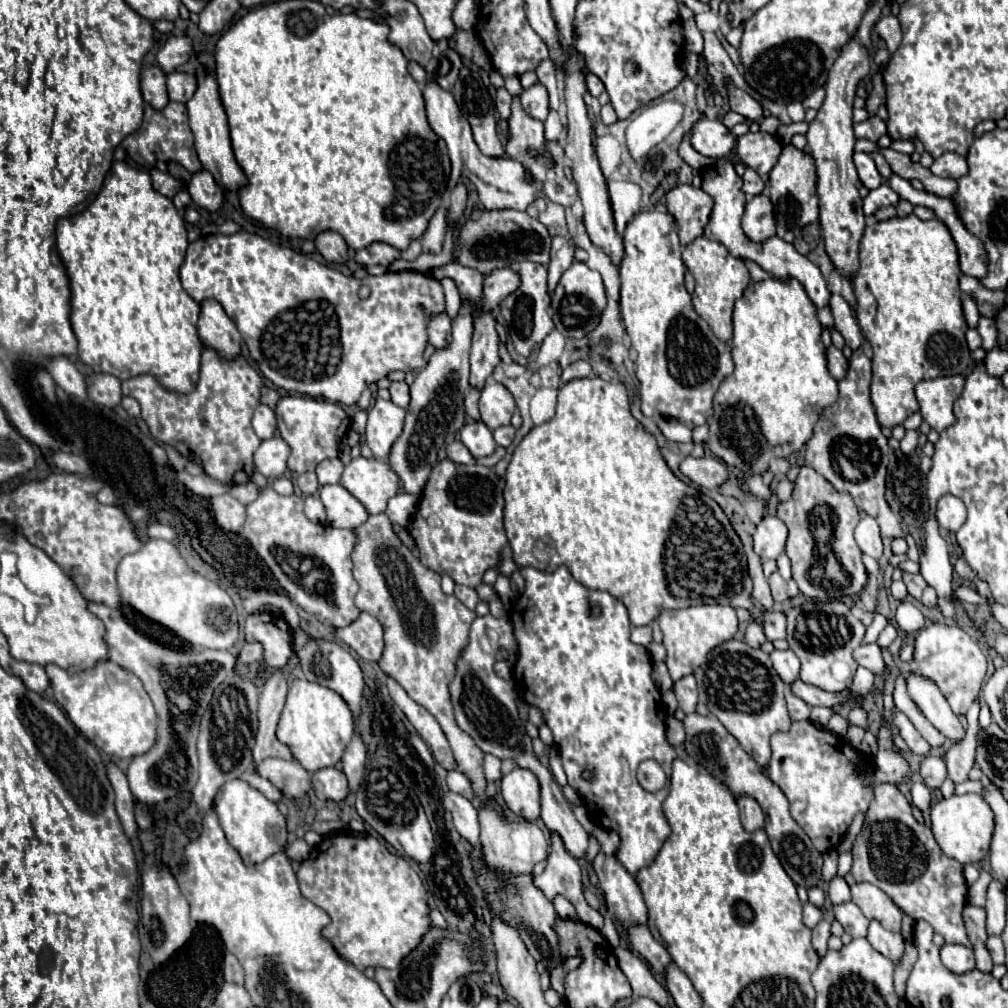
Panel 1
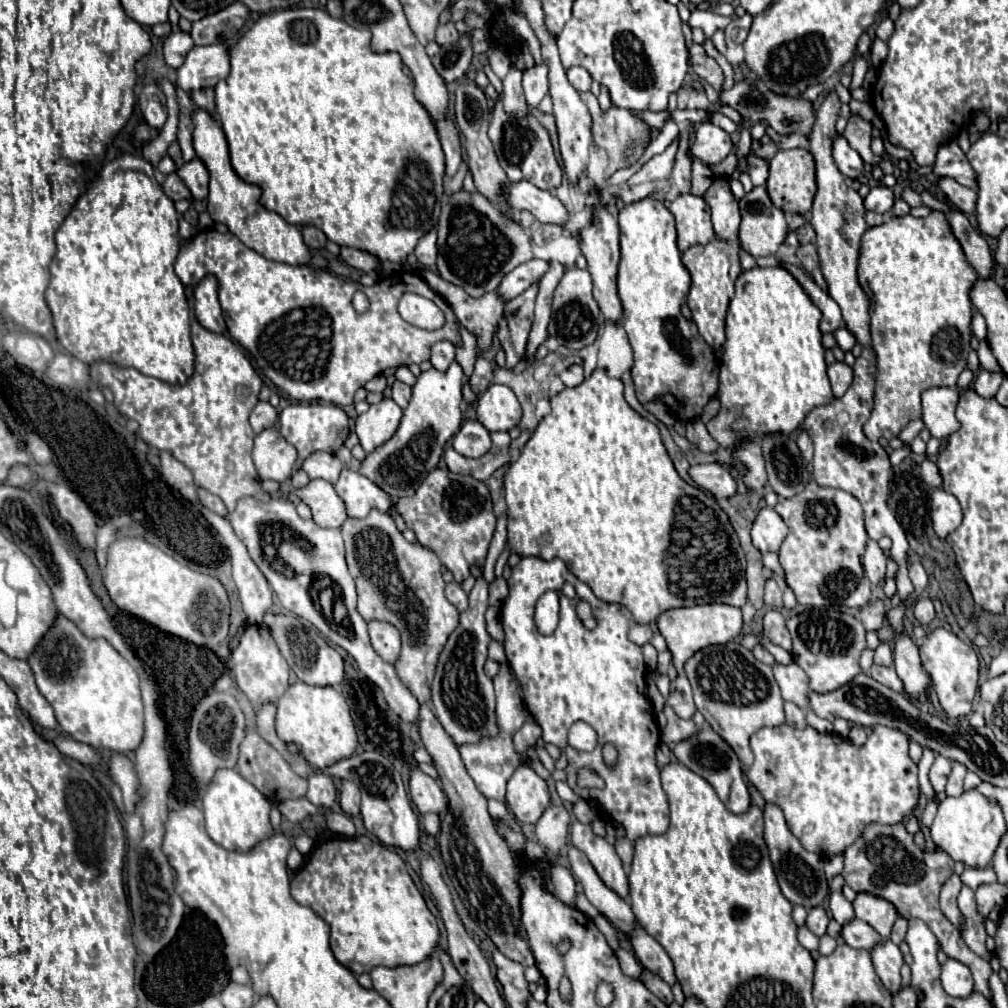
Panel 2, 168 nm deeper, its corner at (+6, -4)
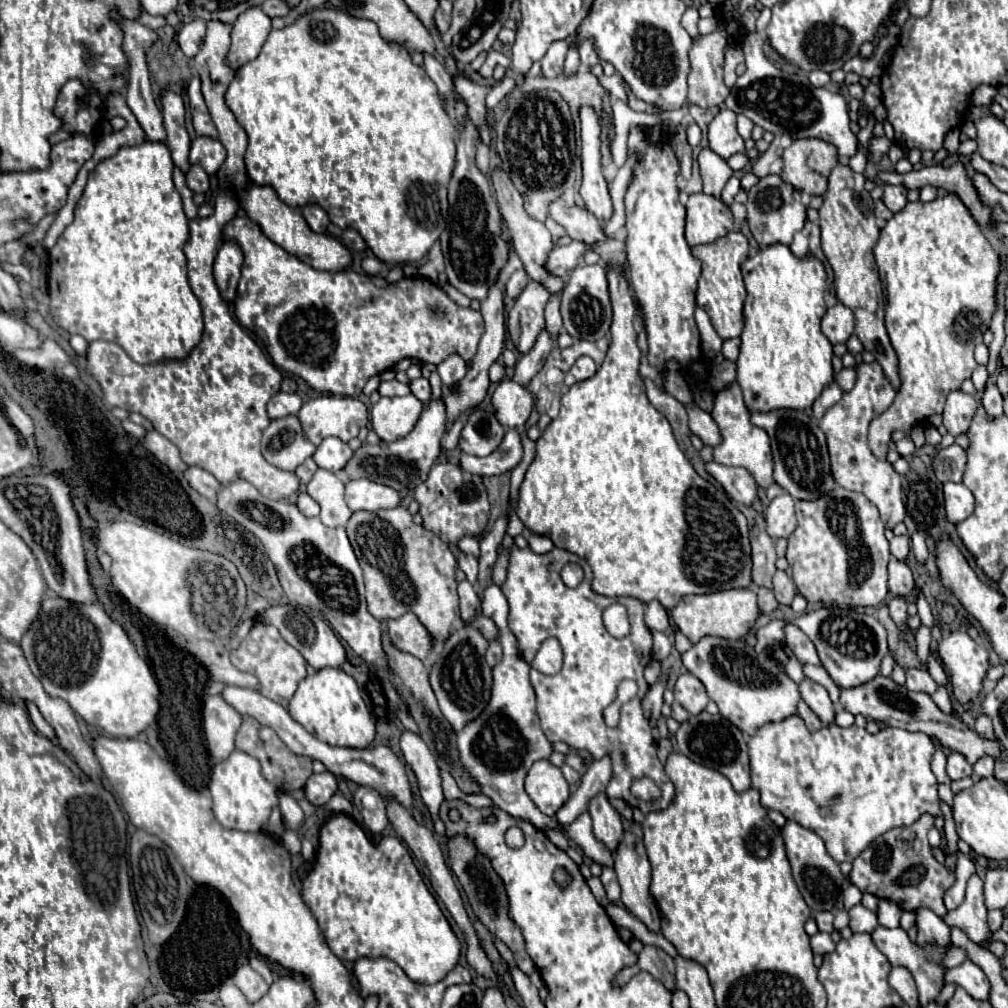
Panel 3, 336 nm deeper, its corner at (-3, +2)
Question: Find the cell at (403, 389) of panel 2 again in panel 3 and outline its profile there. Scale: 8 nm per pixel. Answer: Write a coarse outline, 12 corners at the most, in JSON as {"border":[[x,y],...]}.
{"border":[[427,378],[413,380],[413,392],[423,404],[431,400]]}

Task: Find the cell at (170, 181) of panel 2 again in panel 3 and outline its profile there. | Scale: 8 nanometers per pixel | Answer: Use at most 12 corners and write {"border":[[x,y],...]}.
{"border":[[201,166],[187,172],[191,192],[209,190],[209,174]]}

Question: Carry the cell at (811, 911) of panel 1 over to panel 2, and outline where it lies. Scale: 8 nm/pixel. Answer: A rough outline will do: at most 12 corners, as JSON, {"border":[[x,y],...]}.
{"border":[[806,926],[798,928],[798,940],[804,948],[816,950],[816,938]]}

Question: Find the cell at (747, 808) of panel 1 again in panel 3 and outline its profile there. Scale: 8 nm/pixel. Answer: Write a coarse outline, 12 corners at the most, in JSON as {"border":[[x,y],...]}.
{"border":[[689,716],[679,752],[749,790],[743,732],[723,716]]}

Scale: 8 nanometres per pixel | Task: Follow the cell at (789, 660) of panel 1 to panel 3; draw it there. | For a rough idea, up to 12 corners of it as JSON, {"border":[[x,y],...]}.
{"border":[[809,678],[799,684],[807,706],[825,726],[835,724],[827,690]]}

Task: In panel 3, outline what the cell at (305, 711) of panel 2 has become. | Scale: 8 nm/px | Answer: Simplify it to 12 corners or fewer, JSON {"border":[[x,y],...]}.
{"border":[[341,668],[299,682],[289,714],[329,746],[367,748],[375,722]]}

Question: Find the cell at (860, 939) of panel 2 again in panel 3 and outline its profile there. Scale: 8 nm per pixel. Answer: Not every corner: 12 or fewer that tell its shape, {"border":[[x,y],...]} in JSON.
{"border":[[903,928],[871,936],[891,966],[913,974],[921,1006],[943,990],[949,946],[919,946]]}

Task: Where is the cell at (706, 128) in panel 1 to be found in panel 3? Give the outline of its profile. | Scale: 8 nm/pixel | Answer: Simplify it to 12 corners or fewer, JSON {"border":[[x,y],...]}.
{"border":[[719,110],[709,124],[709,148],[725,160],[737,152],[751,160],[733,110]]}

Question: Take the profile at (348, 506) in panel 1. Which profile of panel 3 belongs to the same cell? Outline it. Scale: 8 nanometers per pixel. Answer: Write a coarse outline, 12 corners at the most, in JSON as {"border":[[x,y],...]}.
{"border":[[319,468],[307,492],[319,502],[325,526],[347,524],[345,486],[333,472]]}

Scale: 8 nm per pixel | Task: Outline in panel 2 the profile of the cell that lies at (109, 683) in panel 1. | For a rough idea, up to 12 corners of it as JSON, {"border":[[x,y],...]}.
{"border":[[62,614],[28,660],[74,740],[144,740],[138,674]]}

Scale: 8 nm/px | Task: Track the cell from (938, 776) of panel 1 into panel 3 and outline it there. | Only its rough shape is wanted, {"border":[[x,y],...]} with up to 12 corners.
{"border":[[959,752],[947,758],[947,774],[961,780],[973,774],[973,766]]}

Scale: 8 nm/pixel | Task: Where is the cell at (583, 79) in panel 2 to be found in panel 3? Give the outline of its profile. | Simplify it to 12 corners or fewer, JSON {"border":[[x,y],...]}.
{"border":[[593,38],[581,42],[581,64],[589,68],[599,62]]}

